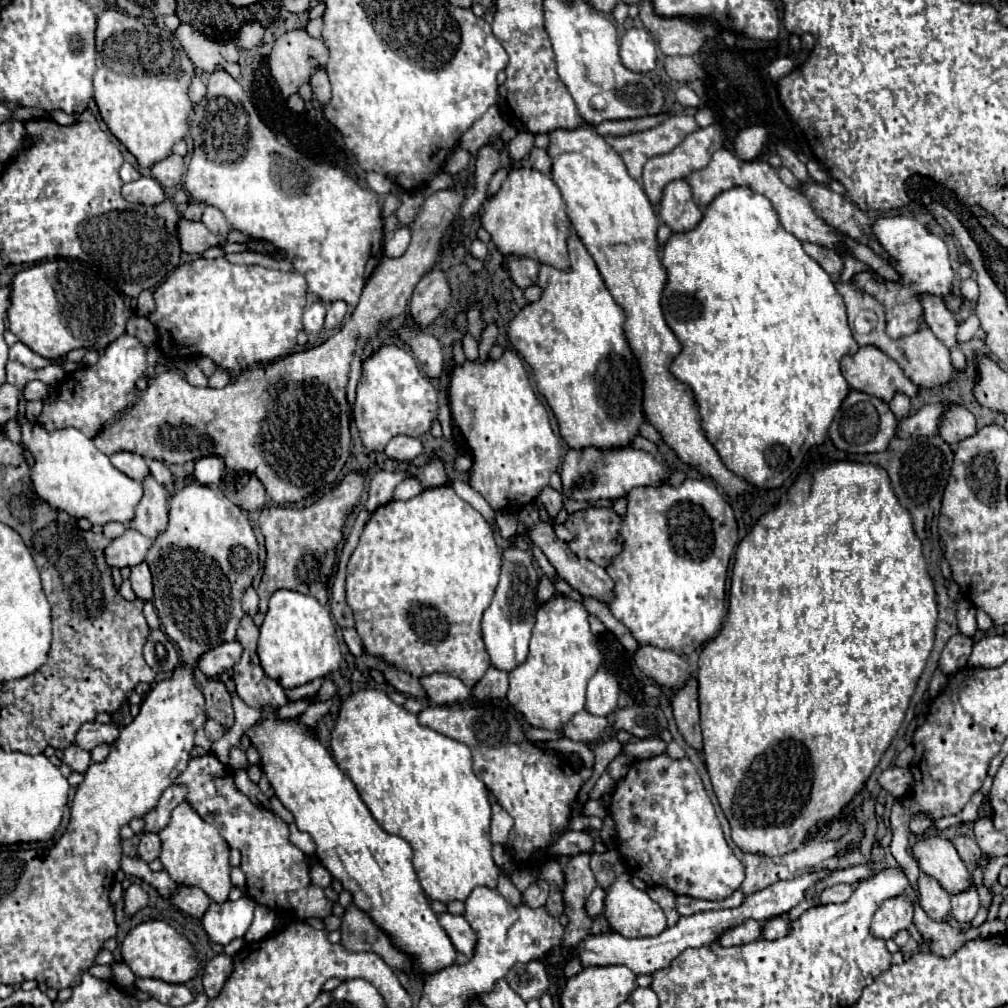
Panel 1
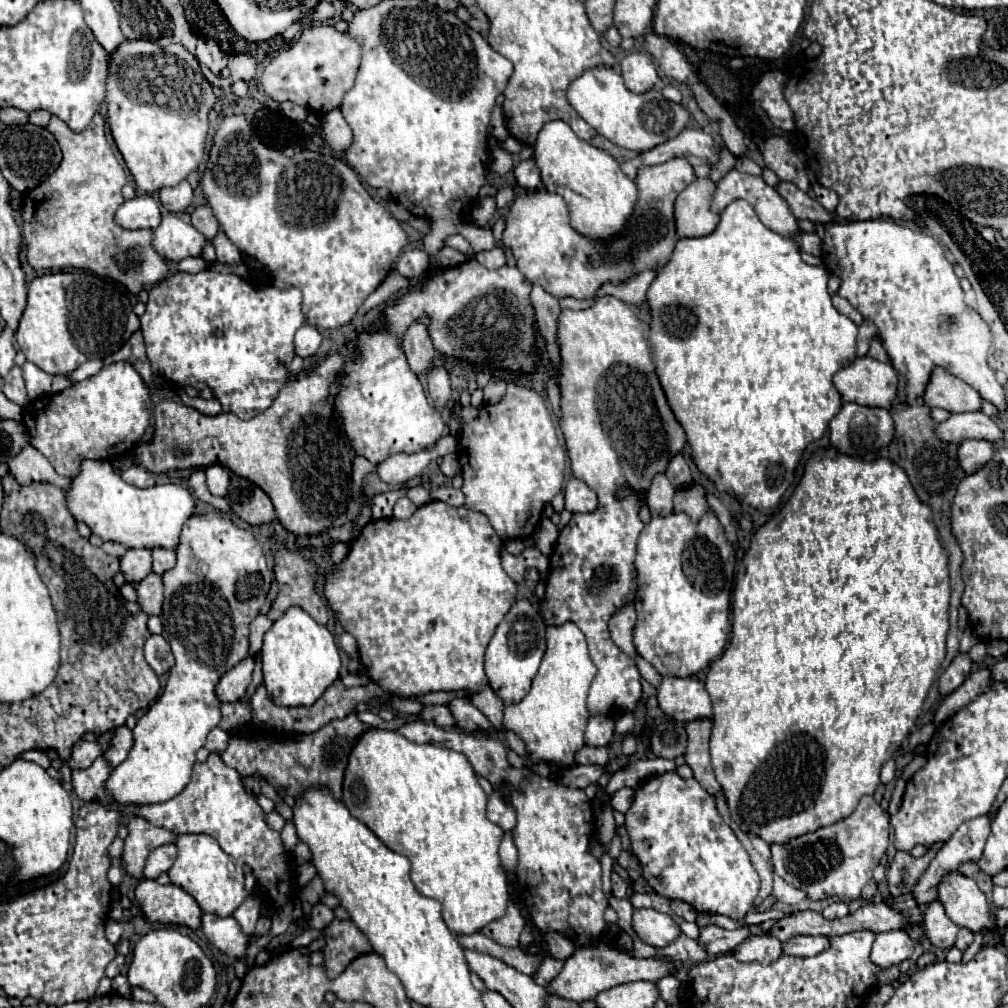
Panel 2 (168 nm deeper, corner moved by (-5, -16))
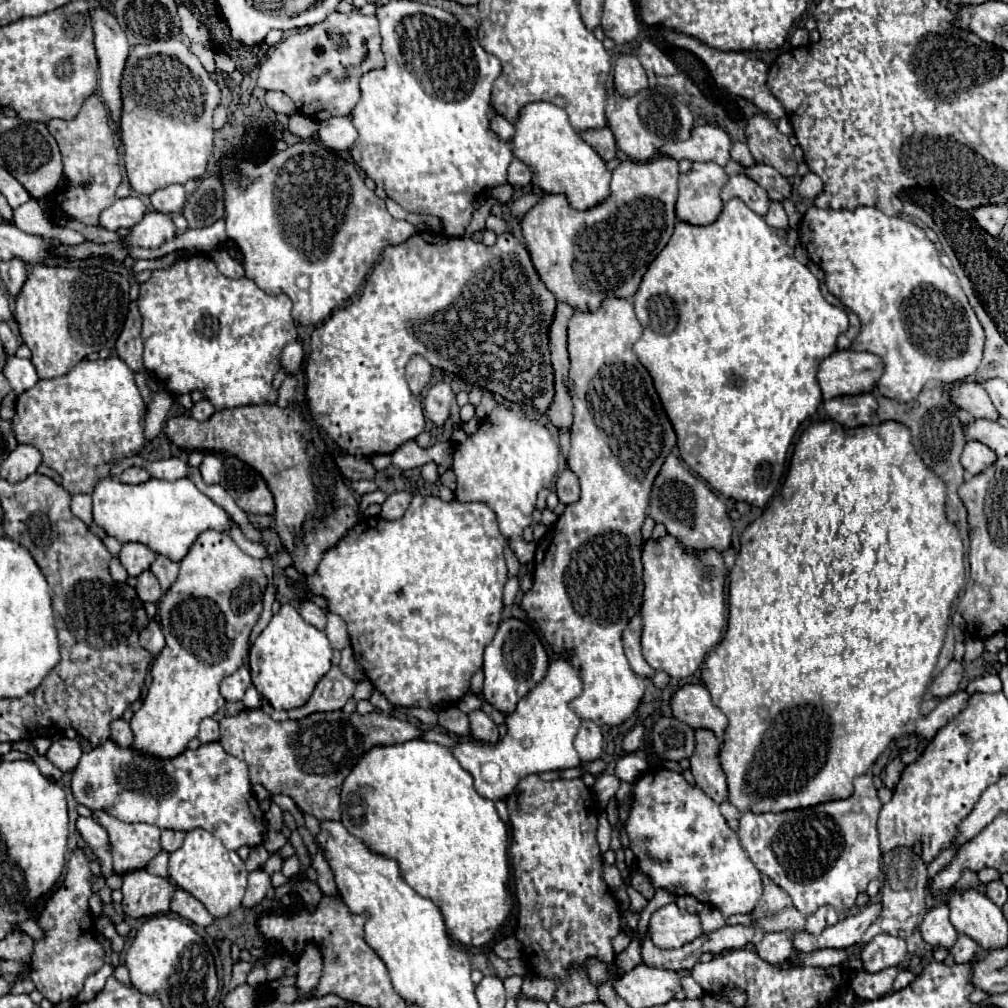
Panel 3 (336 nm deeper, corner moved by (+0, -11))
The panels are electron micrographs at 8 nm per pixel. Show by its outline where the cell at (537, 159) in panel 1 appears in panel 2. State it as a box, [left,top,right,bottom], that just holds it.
[515,160,543,190]

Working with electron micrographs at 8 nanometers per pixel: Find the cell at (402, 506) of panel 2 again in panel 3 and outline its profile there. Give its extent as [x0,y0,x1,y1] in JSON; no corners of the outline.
[380,491,412,521]

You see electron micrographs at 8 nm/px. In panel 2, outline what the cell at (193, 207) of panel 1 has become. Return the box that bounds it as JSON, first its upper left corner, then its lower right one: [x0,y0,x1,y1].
[191,204,219,238]

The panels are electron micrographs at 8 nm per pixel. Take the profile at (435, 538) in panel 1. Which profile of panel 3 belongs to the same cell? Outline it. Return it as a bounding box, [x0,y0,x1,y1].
[308,495,508,709]

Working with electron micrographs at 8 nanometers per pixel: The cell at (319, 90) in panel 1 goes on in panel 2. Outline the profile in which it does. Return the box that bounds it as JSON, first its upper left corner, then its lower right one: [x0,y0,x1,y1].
[323,108,351,150]

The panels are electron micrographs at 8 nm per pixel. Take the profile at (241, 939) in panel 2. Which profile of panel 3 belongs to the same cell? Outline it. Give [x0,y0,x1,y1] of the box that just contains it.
[170,885,214,927]

